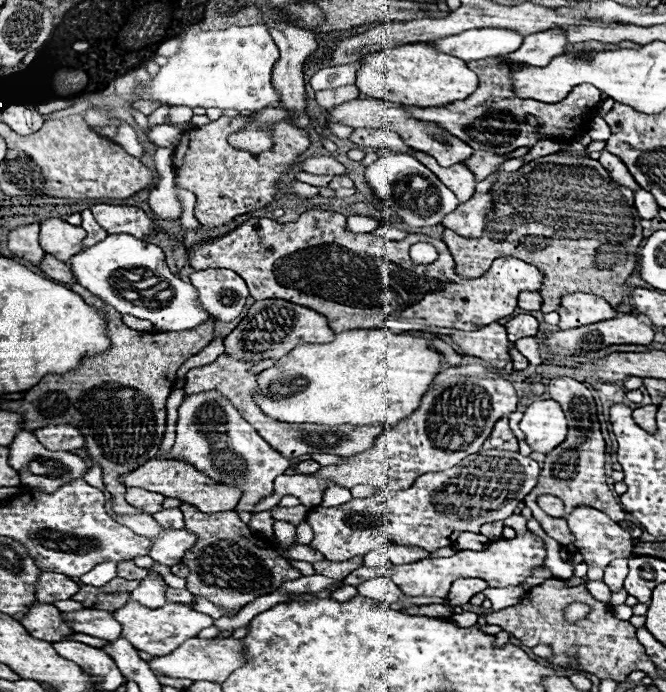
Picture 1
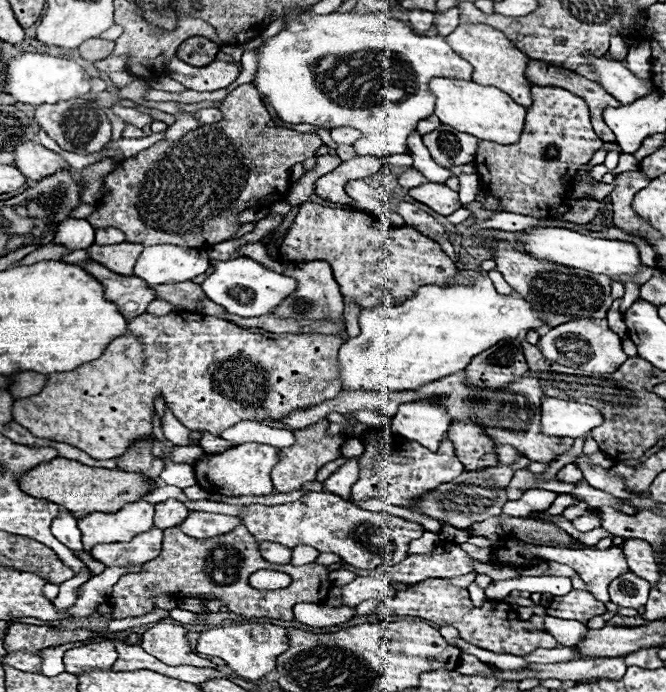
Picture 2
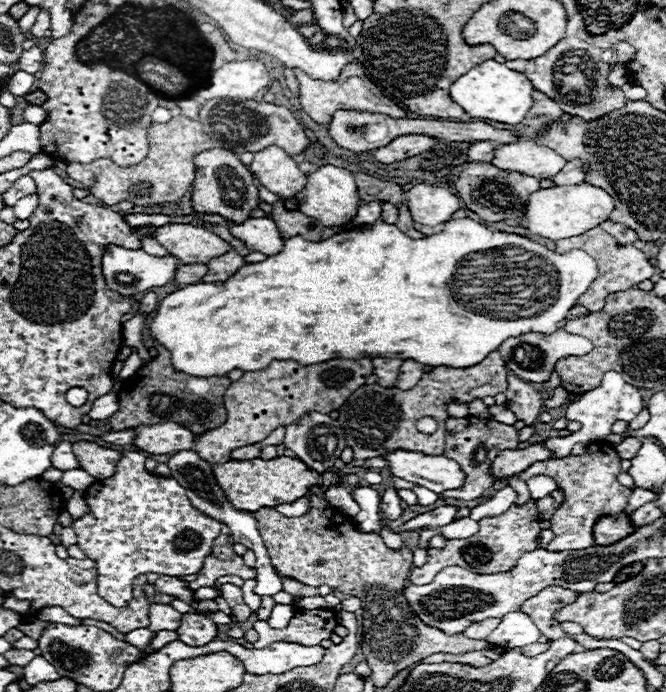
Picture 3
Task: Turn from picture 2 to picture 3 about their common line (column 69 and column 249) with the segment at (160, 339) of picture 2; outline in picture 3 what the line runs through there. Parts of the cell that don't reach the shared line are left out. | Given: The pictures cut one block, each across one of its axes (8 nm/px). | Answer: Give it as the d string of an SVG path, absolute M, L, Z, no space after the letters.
M372 358L328 360L312 366L300 366L294 360L274 360L266 370L244 372L224 394L228 420L220 428L202 434L194 444L194 452L206 462L224 464L230 460L232 450L264 440L278 426L288 426L308 412L330 414L338 410L354 390L366 384L372 372Z

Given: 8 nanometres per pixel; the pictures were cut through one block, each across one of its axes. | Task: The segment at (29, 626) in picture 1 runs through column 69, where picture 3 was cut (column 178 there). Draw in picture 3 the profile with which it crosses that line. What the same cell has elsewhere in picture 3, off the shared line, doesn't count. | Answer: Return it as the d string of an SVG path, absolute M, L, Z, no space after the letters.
M194 612L182 614L176 634L178 634L178 640L186 642L188 646L204 646L214 640L216 624L202 614L194 614Z

